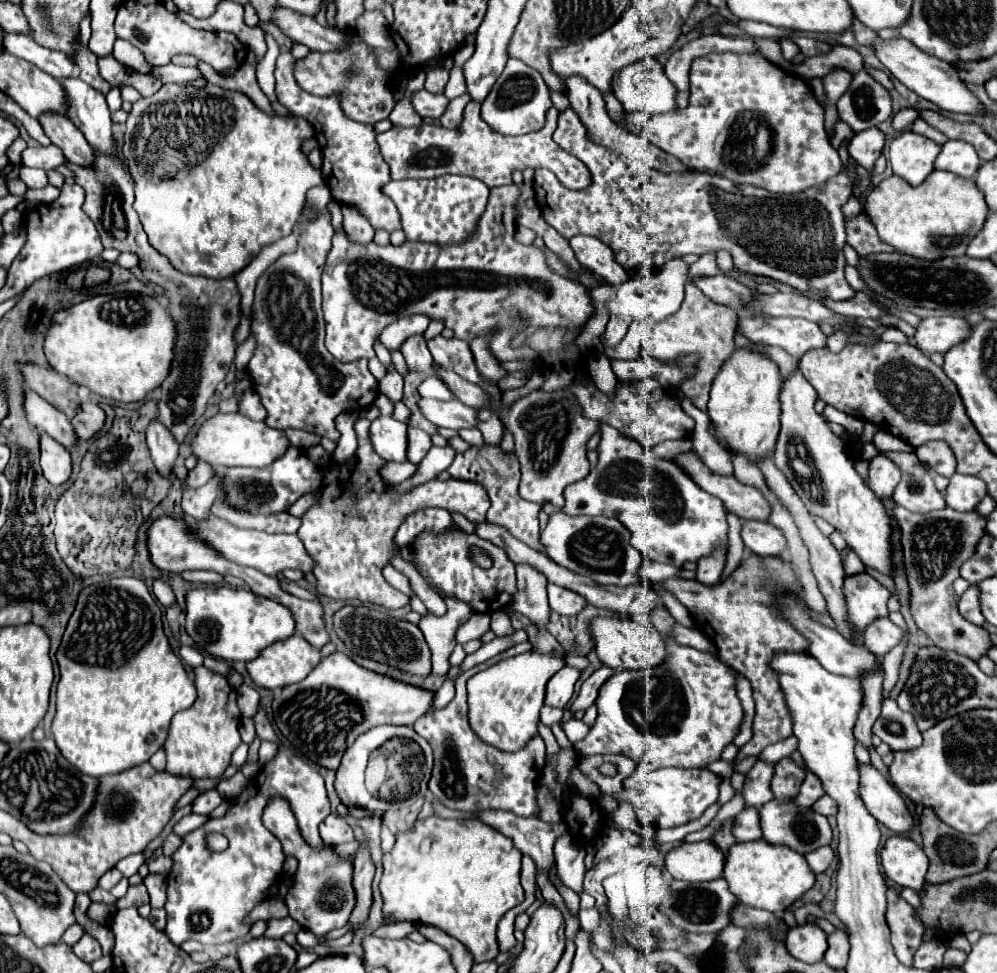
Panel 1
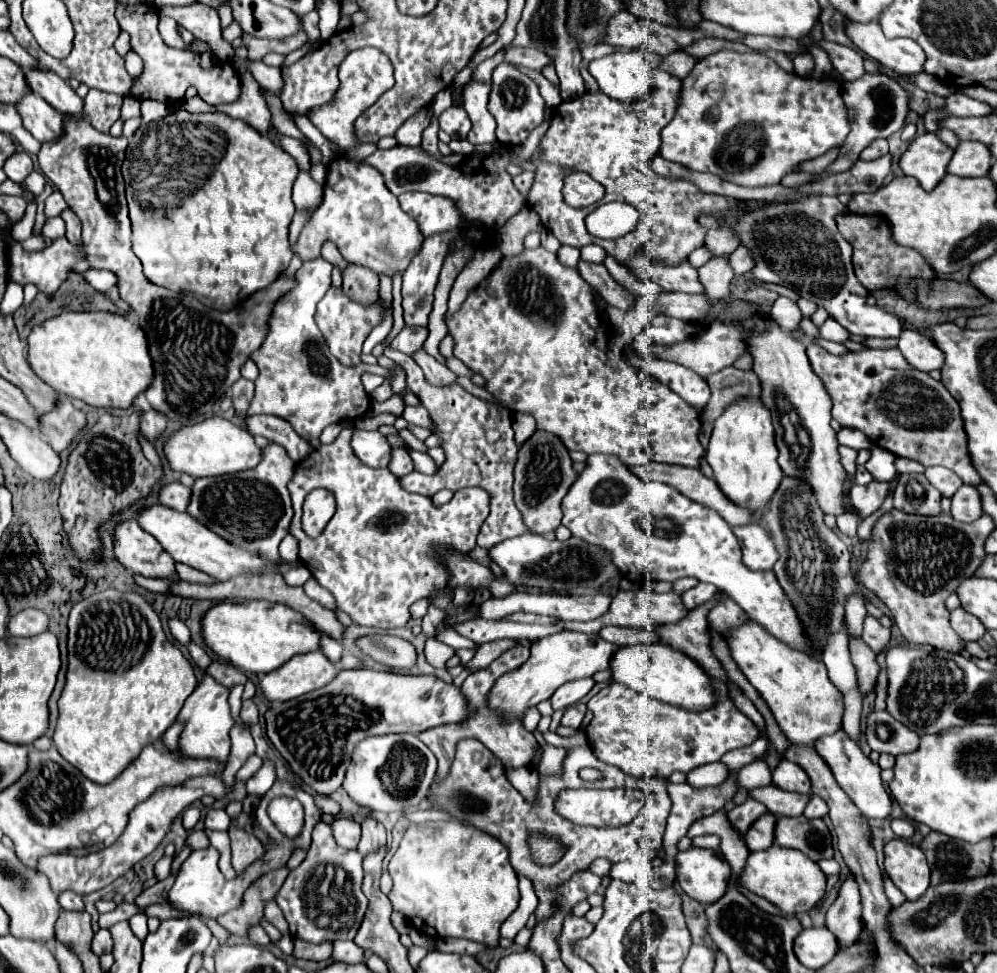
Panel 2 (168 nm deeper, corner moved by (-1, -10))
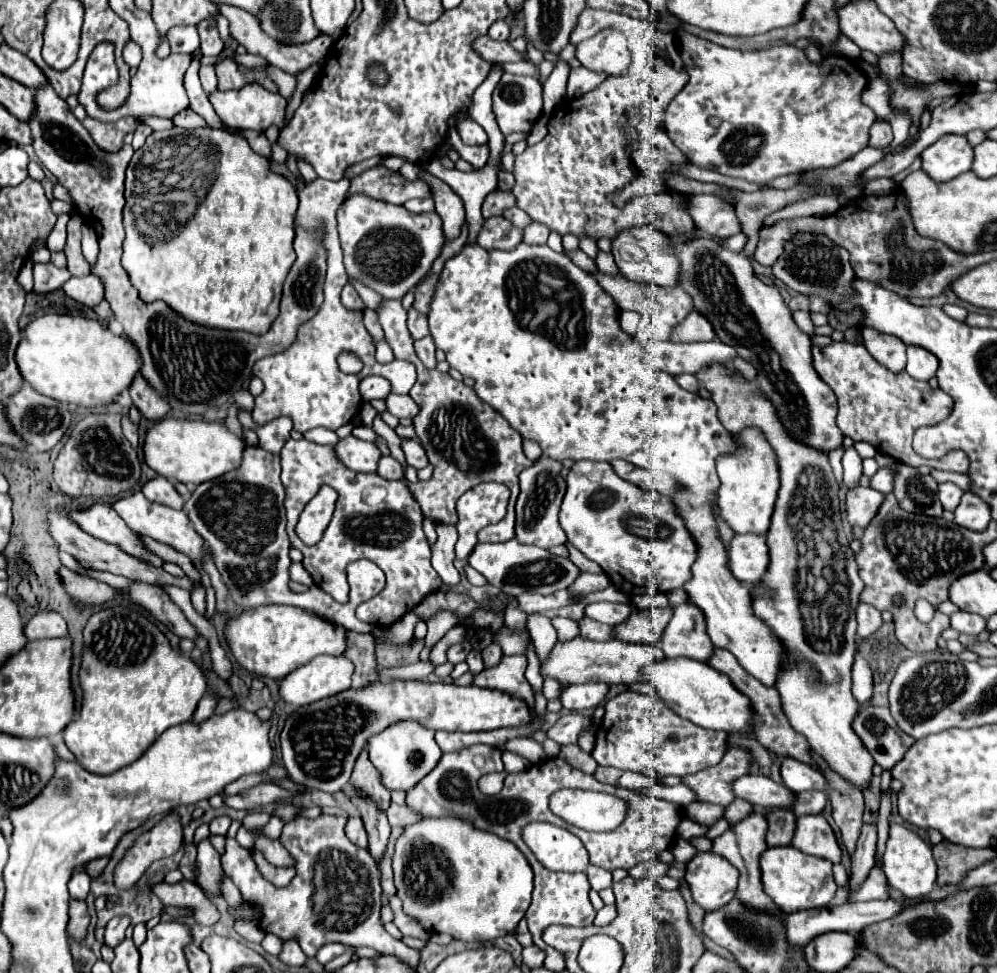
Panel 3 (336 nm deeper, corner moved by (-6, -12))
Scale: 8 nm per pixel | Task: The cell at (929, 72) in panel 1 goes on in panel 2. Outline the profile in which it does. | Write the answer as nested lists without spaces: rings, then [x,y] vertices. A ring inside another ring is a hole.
[[[878,21],[874,23],[852,23],[844,25],[846,37],[868,57],[884,63],[886,67],[908,75],[918,73],[924,67],[926,55],[918,43],[912,39],[886,39]]]

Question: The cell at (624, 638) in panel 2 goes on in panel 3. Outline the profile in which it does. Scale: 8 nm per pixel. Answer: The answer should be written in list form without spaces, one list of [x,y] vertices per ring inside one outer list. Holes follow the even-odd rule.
[[[583,617],[579,621],[579,635],[593,639],[593,641],[611,641],[613,639],[613,627],[611,625],[603,625],[597,621],[591,621],[589,617]]]

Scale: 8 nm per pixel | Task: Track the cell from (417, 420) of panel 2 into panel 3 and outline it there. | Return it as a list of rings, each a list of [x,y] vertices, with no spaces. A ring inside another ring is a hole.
[[[389,395],[387,397],[387,411],[391,413],[391,415],[395,415],[395,417],[409,417],[409,419],[413,419],[413,417],[417,417],[417,413],[419,413],[419,407],[417,407],[417,403],[409,397],[409,395]]]

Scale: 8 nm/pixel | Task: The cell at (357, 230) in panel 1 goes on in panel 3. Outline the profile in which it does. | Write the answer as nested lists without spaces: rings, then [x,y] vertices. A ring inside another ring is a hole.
[[[381,299],[377,309],[379,323],[385,331],[385,339],[395,353],[395,359],[411,361],[417,367],[417,383],[409,391],[413,401],[419,405],[419,415],[413,419],[417,437],[427,451],[429,463],[435,467],[433,477],[429,481],[407,483],[413,497],[419,501],[423,515],[433,517],[439,523],[455,525],[458,519],[456,503],[459,497],[483,481],[501,481],[509,487],[509,513],[497,525],[489,525],[479,533],[479,543],[499,543],[515,537],[516,513],[515,505],[519,495],[519,473],[531,465],[531,461],[523,455],[521,435],[503,421],[491,405],[479,401],[477,393],[461,381],[455,381],[449,373],[441,373],[437,369],[429,371],[423,367],[419,357],[415,355],[411,335],[407,331],[407,311],[401,307],[399,299]]]

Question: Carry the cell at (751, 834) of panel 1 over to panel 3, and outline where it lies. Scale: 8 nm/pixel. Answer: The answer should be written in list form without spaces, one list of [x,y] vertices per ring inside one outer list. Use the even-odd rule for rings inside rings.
[[[773,809],[767,815],[767,845],[769,847],[779,847],[779,845],[789,845],[793,831],[795,831],[795,813],[789,809]]]

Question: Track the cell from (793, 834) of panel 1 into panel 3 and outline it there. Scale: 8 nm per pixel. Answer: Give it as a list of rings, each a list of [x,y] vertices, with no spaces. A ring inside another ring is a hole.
[[[823,815],[797,817],[797,827],[791,845],[807,855],[815,855],[831,863],[841,861],[841,849],[837,845],[835,833]]]

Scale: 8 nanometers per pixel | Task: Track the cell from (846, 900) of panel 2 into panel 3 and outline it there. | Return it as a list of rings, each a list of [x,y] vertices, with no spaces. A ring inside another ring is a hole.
[[[863,825],[861,837],[857,841],[855,853],[851,855],[851,879],[849,879],[849,893],[857,891],[863,881],[869,877],[869,871],[875,865],[875,843],[877,843],[877,827]]]

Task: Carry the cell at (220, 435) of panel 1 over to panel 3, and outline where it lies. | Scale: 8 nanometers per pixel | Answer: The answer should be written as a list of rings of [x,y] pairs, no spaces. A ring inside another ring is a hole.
[[[163,419],[147,431],[143,451],[147,465],[159,475],[183,481],[187,485],[199,485],[237,469],[241,465],[245,443],[239,435],[231,433],[225,423]]]

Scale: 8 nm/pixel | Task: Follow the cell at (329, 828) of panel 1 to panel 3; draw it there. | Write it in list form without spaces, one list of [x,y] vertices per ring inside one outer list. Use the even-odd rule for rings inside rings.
[[[361,817],[349,819],[349,821],[347,821],[347,827],[345,827],[345,833],[347,833],[349,841],[355,841],[357,847],[361,847],[361,849],[367,847],[367,833],[365,833],[363,819],[361,819]]]

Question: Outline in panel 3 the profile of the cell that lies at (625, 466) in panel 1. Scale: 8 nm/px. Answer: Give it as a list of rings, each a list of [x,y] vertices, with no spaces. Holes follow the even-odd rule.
[[[579,461],[567,475],[567,493],[563,497],[559,523],[567,533],[567,539],[585,557],[599,563],[611,583],[625,595],[653,595],[683,587],[691,579],[691,567],[697,557],[699,545],[675,509],[677,507],[669,495],[659,495],[635,487],[633,483],[621,479],[607,461]]]

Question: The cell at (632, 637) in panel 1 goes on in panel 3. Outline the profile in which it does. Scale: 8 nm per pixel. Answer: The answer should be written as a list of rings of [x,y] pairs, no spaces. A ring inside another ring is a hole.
[[[675,657],[649,665],[647,669],[643,669],[643,675],[649,677],[649,683],[655,687],[657,695],[667,707],[699,727],[725,733],[753,729],[753,711],[749,699],[731,685],[727,675],[715,671],[707,663],[687,657]]]

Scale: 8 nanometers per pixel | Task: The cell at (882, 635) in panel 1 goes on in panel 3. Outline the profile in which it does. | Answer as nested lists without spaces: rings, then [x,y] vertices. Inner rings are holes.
[[[861,603],[861,605],[859,605],[859,609],[857,609],[857,623],[859,623],[857,635],[859,635],[861,639],[871,637],[871,635],[877,633],[877,631],[881,629],[881,625],[883,625],[881,613],[879,613],[875,607],[867,605],[867,603]]]

